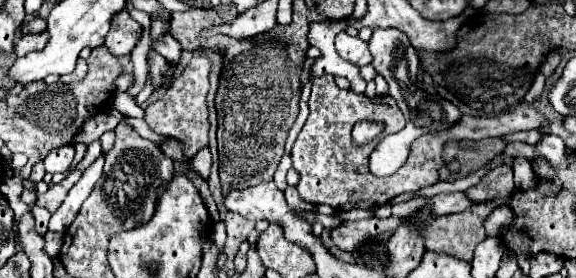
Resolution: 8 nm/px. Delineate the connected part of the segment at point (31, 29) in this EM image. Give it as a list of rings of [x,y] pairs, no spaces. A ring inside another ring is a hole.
[[[28,18],[24,24],[22,24],[22,34],[36,34],[36,32],[44,32],[46,30],[46,20],[42,18]]]

